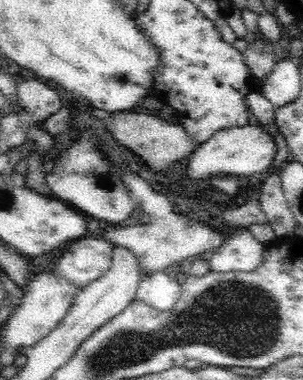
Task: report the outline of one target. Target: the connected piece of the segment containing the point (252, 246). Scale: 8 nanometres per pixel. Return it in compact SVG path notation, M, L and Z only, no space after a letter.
M232 227L232 235L225 239L209 259L214 272L247 272L256 269L263 260L265 245L256 240L248 227Z

